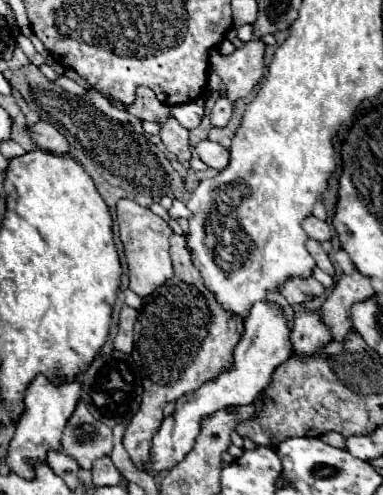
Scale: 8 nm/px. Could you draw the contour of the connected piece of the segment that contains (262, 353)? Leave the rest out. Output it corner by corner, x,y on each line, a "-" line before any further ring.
274,301
254,303
252,311
248,311
248,319
244,321
244,325
246,325
244,335
234,349
234,369
228,373
220,373
214,381
204,383
200,389
186,393
176,401
176,409
172,413
172,427
168,427
168,417
164,417
156,435
152,437
148,461
140,467
140,471
156,475
180,463
186,457
186,453
192,449
200,433
202,417
218,409
224,409
228,405
252,403
260,395
260,391
268,385
272,371
290,357
290,347
292,347
290,329
288,329
288,321
284,319
284,311
280,311
278,303

